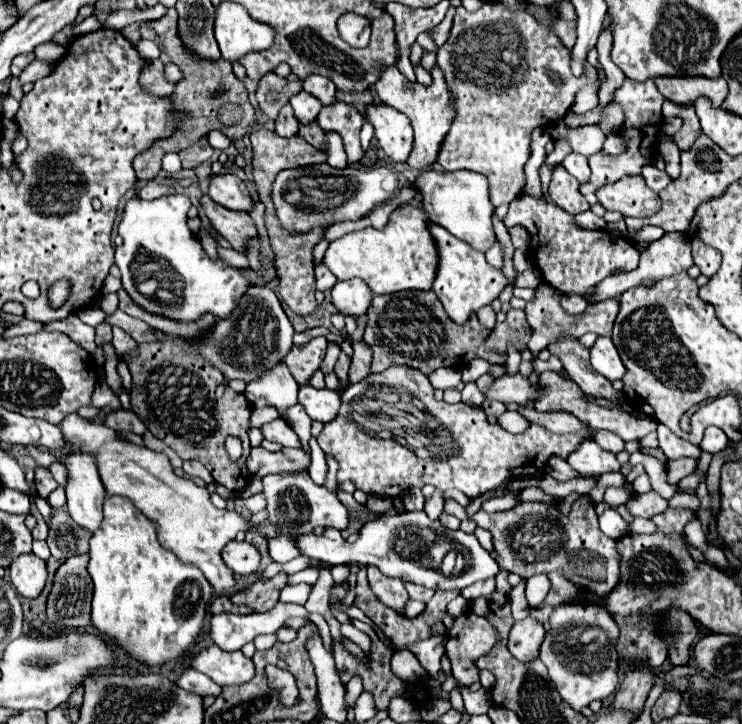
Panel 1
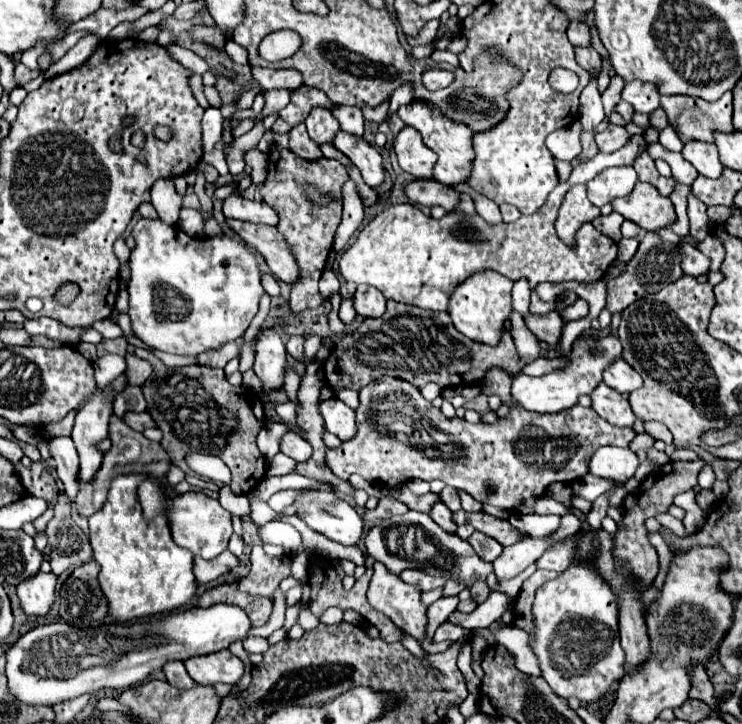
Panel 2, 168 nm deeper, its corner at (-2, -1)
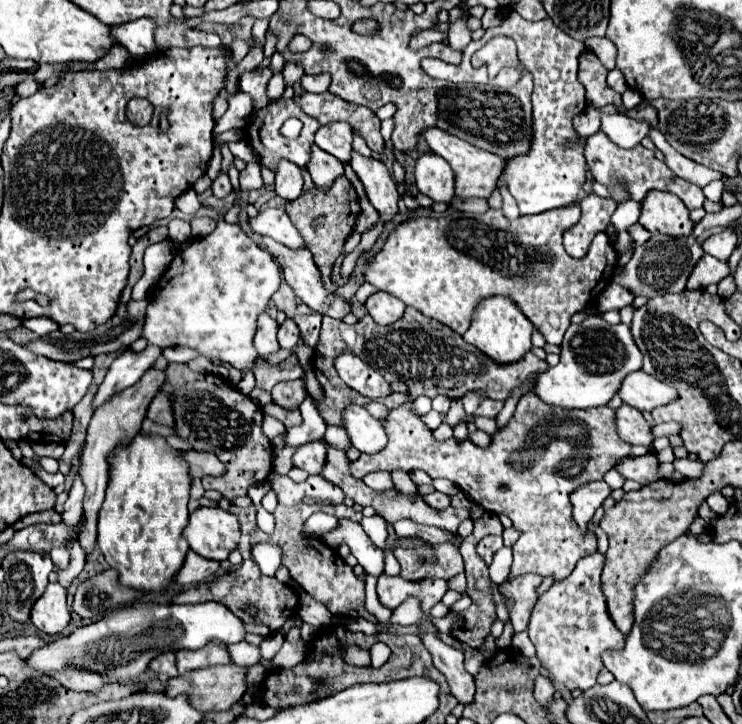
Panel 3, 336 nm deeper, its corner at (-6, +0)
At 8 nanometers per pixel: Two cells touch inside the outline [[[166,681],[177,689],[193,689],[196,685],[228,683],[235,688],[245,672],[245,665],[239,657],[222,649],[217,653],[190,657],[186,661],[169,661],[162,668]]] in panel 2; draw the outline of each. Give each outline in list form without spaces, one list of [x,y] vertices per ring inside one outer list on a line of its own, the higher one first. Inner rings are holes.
[[[229,648],[209,655],[190,657],[184,661],[184,665],[186,673],[198,685],[228,683],[235,688],[245,672],[243,661],[235,657]]]
[[[169,661],[162,668],[165,674],[166,681],[169,682],[172,687],[177,689],[193,689],[193,686],[198,685],[191,679],[190,675],[186,673],[184,662],[182,661]]]

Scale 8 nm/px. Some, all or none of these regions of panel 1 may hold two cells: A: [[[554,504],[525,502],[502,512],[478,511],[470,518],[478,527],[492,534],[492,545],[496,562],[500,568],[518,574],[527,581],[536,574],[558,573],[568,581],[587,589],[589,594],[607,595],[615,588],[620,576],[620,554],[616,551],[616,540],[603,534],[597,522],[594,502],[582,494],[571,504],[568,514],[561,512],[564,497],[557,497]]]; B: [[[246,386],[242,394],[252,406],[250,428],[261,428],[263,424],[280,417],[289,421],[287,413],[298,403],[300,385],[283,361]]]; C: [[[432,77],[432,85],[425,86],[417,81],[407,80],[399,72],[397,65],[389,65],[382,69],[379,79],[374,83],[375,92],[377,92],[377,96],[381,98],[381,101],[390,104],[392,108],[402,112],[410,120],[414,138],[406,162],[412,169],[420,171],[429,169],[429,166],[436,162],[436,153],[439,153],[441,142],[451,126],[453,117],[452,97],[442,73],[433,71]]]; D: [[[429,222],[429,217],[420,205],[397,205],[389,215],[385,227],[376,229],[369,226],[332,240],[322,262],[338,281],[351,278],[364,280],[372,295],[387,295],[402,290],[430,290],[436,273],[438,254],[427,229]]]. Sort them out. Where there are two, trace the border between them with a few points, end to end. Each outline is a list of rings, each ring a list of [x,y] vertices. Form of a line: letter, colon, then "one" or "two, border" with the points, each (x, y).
A: one
B: two, border (252, 409), (254, 407), (259, 408), (270, 405), (281, 416)
C: one
D: one

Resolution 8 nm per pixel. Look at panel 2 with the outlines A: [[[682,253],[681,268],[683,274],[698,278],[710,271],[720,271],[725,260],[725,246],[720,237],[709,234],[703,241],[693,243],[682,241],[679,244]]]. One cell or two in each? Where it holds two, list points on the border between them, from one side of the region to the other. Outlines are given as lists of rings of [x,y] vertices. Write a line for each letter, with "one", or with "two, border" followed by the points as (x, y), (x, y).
A: two, border (696, 244), (709, 259), (710, 270)

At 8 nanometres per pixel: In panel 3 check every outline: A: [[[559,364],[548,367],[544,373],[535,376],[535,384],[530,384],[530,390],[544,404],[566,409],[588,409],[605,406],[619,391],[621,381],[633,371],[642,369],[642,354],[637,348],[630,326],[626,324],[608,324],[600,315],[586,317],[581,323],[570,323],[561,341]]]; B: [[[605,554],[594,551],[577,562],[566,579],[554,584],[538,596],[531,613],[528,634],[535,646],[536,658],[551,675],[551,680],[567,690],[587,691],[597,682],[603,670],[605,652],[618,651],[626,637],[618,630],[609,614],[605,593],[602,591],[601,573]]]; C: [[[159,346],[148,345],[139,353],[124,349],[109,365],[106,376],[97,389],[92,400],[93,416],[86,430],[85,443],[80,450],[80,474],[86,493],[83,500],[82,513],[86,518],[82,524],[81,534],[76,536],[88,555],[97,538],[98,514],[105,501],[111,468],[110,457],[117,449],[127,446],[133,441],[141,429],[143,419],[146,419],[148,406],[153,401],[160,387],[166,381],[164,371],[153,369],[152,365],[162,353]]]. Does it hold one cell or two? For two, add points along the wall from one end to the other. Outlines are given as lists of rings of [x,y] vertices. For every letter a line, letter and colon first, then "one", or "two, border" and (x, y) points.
A: one
B: one
C: two, border (152, 367), (134, 383), (117, 391), (108, 400), (94, 409)

